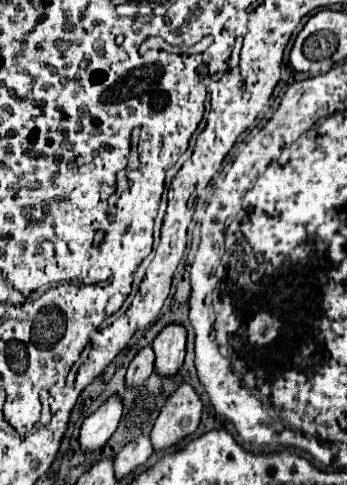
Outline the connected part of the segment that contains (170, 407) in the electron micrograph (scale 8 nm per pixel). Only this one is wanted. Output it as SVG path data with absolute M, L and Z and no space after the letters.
M190 385L178 387L166 401L150 431L152 449L158 453L178 445L182 439L186 439L190 433L198 429L200 415L202 401L196 395L196 391Z

